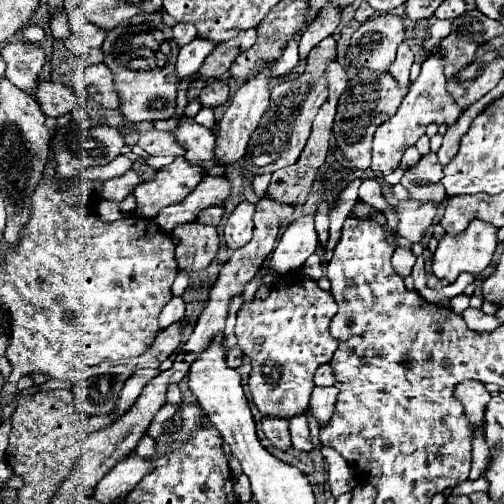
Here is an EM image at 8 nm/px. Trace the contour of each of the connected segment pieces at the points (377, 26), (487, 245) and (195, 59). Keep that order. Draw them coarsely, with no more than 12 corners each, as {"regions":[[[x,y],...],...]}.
{"regions":[[[400,16],[364,22],[346,50],[356,70],[386,72],[404,40]],[[472,220],[444,234],[432,260],[438,278],[478,276],[496,248],[498,228]],[[202,38],[184,44],[176,60],[180,80],[198,72],[214,42]]]}

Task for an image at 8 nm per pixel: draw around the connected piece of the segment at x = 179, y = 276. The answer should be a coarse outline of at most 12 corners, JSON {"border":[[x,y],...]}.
{"border":[[176,272],[171,291],[180,296],[188,288],[188,274]]}

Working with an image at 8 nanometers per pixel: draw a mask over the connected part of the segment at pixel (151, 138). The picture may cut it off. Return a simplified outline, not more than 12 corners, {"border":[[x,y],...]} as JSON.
{"border":[[148,130],[138,146],[150,156],[182,156],[172,132]]}

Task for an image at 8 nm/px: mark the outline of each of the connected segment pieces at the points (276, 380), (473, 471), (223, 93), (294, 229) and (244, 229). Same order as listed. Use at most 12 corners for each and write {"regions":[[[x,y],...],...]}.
{"regions":[[[302,276],[240,308],[262,416],[306,412],[338,306]],[[484,432],[472,440],[470,480],[486,472],[490,450]],[[214,80],[204,86],[198,100],[216,108],[228,100],[226,82]],[[314,218],[288,224],[272,252],[278,274],[294,272],[316,250]],[[242,200],[228,216],[224,240],[232,250],[252,238],[254,204]]]}

